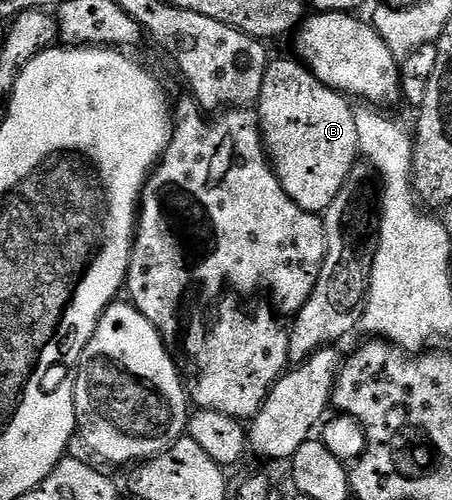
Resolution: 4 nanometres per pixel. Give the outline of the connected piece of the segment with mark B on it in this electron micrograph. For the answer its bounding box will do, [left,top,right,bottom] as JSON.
[256,58,360,212]

